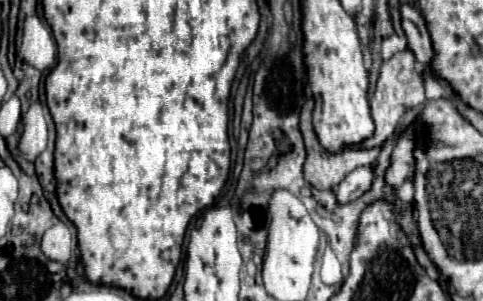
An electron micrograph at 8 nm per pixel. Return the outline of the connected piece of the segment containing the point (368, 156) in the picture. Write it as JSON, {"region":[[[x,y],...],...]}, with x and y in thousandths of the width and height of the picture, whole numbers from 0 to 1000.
{"region":[[[634,332],[629,359],[625,359],[625,385],[621,385],[621,432],[625,432],[629,472],[634,472],[634,505],[638,505],[634,538],[629,538],[629,591],[658,631],[687,631],[733,558],[754,551],[754,545],[774,545],[791,492],[783,485],[783,492],[766,492],[766,498],[683,512],[679,498],[667,492],[667,478],[658,472],[658,452],[650,445],[646,359],[650,359],[650,346],[642,332]]]}

